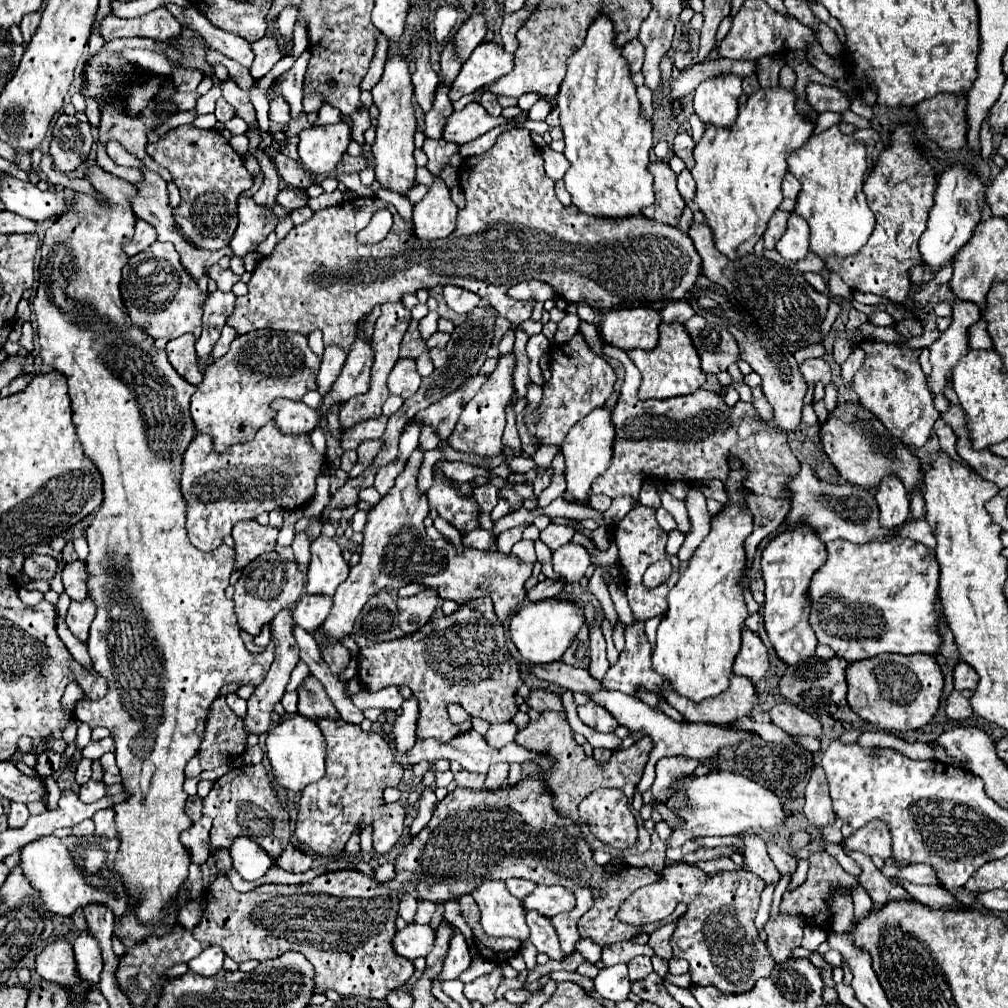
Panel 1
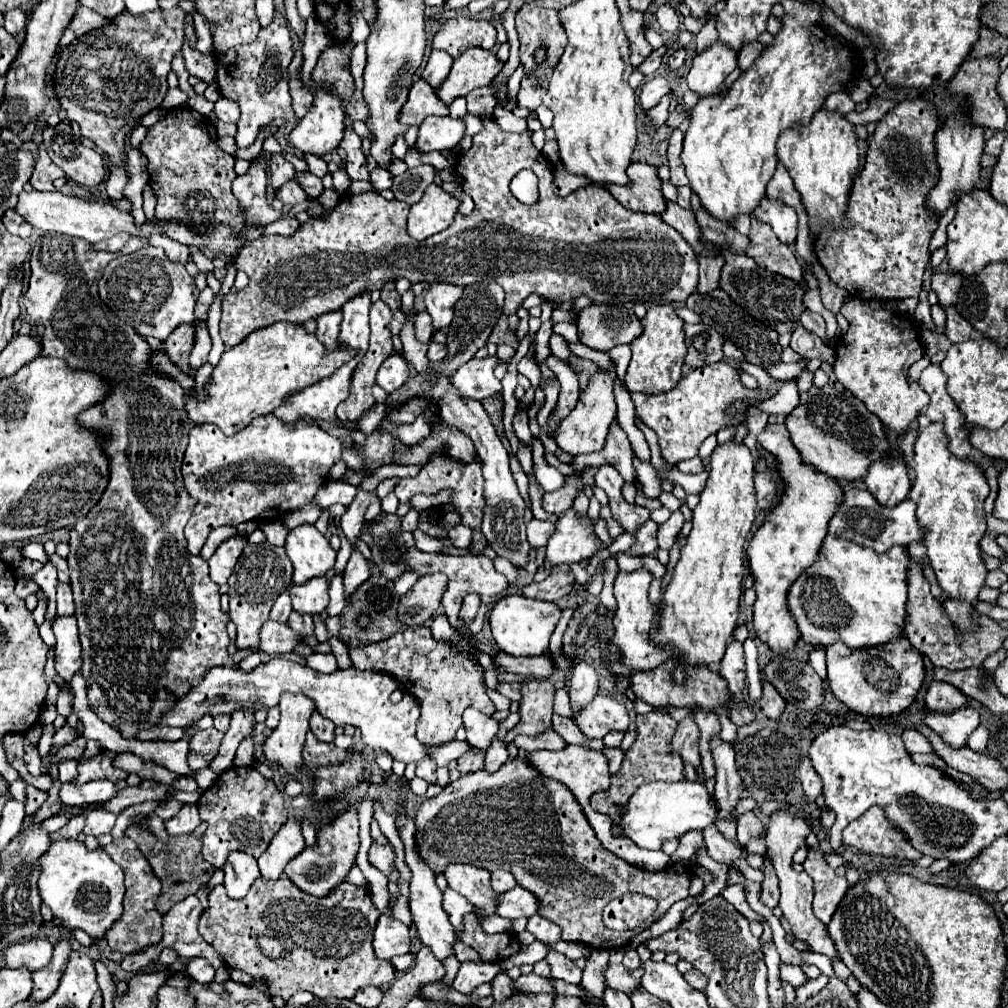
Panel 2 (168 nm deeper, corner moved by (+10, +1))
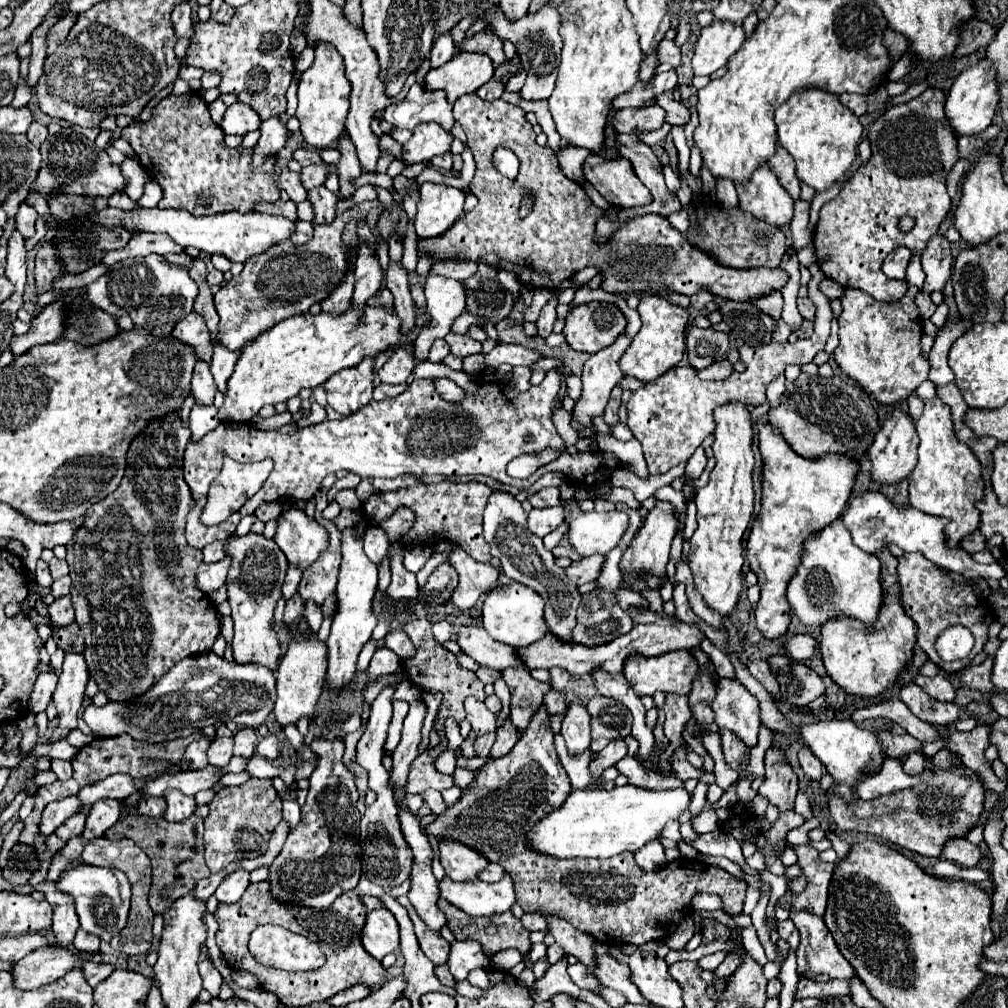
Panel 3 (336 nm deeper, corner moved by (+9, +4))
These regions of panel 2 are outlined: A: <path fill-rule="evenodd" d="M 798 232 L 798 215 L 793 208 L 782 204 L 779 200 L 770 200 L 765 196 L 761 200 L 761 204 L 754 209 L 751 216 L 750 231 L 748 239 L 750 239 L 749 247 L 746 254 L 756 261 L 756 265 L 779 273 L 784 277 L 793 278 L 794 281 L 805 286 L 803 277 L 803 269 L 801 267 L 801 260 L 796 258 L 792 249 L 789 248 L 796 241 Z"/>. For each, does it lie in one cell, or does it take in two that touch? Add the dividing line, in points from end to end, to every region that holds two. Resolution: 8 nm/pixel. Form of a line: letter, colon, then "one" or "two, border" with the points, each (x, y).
A: two, border (752, 216), (766, 222), (774, 235), (788, 246)

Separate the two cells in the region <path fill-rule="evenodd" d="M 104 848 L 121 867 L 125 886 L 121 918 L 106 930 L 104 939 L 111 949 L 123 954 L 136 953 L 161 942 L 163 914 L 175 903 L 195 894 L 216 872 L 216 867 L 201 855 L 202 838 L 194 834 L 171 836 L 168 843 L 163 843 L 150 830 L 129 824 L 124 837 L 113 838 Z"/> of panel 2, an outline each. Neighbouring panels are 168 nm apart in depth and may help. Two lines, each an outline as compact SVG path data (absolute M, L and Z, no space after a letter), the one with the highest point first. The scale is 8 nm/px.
M129 824L125 836L130 837L139 846L143 856L147 858L155 877L161 882L162 891L156 902L157 910L161 914L169 911L175 903L181 902L189 895L193 895L216 872L216 867L205 861L201 855L202 838L190 834L188 836L171 836L168 843L163 843L153 832Z
M130 837L113 838L113 841L104 848L111 859L121 867L125 886L121 918L109 930L106 930L105 941L111 949L123 954L136 953L157 945L163 938L163 914L156 907L157 899L162 891L161 882L153 874L151 864L141 853L139 846Z

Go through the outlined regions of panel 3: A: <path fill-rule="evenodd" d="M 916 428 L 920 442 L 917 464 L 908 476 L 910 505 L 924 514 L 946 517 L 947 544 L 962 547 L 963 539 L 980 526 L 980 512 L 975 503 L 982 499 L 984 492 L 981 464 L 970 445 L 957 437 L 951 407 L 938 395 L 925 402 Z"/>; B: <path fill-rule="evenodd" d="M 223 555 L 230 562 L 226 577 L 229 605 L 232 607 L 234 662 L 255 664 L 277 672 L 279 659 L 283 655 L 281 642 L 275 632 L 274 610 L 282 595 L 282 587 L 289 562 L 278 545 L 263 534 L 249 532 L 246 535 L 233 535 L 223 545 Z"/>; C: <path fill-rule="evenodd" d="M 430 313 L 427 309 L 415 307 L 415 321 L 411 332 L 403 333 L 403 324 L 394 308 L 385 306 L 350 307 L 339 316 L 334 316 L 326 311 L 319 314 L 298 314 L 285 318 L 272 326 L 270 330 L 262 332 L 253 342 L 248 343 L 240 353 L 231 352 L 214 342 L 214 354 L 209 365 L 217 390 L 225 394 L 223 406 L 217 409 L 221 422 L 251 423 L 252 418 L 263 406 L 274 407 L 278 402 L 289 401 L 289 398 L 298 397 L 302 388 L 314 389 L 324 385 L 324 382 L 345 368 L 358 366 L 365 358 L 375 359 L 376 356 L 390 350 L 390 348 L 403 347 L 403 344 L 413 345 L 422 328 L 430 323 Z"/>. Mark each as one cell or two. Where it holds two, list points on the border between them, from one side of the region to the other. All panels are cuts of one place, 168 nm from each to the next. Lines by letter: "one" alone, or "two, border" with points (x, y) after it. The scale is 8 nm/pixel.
A: one
B: one
C: two, border (239, 353), (227, 379), (225, 393)

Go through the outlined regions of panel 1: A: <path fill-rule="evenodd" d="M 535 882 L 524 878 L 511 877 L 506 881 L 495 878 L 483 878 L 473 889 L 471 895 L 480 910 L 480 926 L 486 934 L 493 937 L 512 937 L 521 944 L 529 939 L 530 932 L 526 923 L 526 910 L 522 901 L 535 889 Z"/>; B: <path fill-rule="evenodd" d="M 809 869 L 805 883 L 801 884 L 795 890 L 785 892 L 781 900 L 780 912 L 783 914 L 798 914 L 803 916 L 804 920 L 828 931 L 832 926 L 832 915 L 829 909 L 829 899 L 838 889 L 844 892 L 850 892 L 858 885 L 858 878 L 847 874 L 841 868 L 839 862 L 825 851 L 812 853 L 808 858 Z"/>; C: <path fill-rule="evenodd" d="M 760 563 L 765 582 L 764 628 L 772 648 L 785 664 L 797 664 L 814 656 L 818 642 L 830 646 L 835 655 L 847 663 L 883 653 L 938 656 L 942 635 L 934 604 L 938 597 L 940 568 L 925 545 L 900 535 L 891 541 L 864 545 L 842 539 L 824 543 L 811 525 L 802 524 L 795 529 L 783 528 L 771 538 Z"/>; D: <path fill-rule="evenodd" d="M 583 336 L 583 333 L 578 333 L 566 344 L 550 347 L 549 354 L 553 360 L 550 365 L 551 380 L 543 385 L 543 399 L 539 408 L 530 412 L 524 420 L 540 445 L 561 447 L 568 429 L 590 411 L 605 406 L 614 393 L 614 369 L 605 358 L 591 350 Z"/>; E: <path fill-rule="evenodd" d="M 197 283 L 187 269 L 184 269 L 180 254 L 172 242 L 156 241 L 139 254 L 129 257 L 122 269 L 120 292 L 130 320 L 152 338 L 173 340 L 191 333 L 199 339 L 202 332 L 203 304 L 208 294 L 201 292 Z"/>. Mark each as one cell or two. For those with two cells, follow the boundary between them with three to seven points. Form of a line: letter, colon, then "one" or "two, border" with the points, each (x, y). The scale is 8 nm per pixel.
A: two, border (506, 881), (505, 886), (521, 901)
B: one
C: two, border (826, 543), (827, 557), (812, 574), (807, 589), (810, 606), (809, 623), (818, 641)
D: one
E: one

